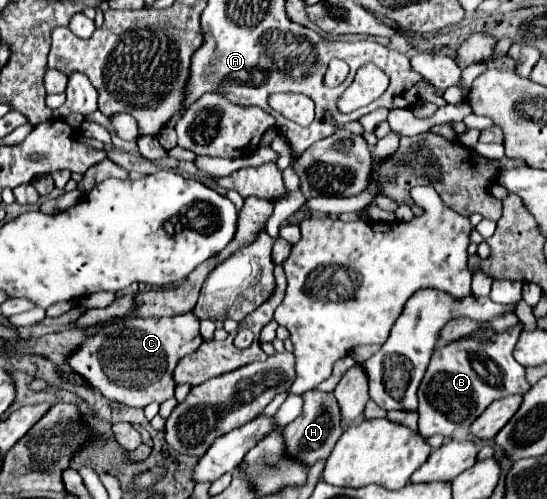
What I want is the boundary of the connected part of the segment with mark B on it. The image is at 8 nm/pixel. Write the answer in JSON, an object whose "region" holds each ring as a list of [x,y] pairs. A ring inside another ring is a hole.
{"region":[[[523,325],[495,333],[493,339],[459,339],[445,347],[437,347],[431,357],[429,369],[419,385],[419,433],[431,437],[435,433],[443,437],[453,437],[469,425],[497,399],[509,395],[523,395],[531,389],[525,381],[525,367],[513,357],[515,343],[519,339]]]}

